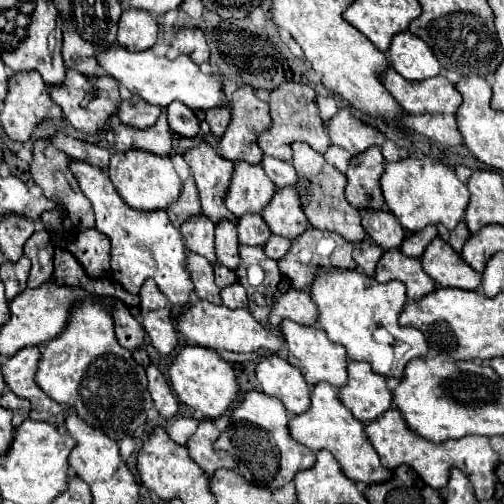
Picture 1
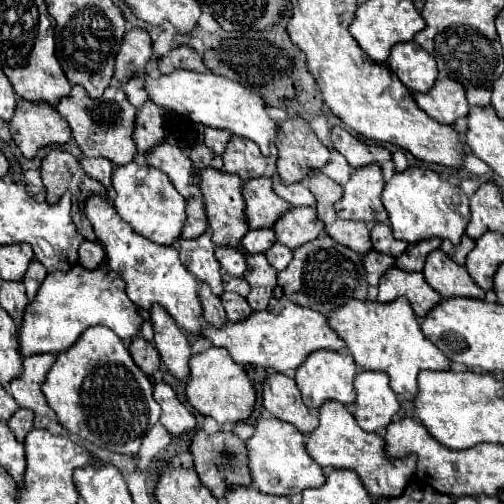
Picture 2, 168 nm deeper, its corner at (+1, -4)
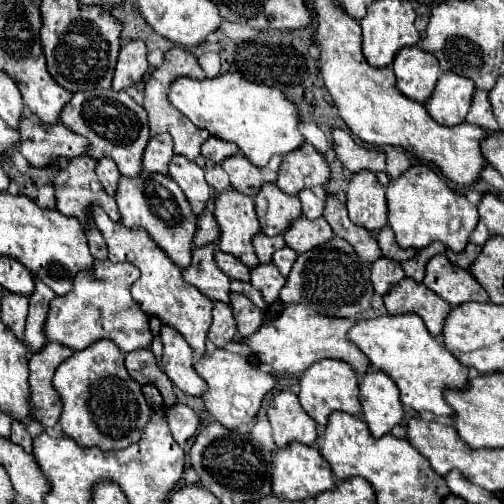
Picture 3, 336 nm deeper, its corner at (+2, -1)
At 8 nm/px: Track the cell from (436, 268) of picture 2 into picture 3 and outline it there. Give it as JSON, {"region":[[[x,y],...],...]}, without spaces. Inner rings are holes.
{"region":[[[437,255],[429,261],[423,285],[437,293],[441,299],[445,299],[451,307],[457,307],[467,301],[489,301],[487,291],[477,283],[471,271],[451,265],[445,255]]]}

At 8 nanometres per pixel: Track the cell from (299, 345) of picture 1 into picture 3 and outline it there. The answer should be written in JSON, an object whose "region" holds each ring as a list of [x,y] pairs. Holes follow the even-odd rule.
{"region":[[[325,359],[317,361],[303,373],[303,379],[299,381],[299,401],[301,407],[307,411],[309,417],[317,421],[317,425],[327,425],[327,419],[333,411],[345,411],[349,415],[359,415],[361,413],[361,403],[359,403],[359,375],[345,363],[337,359]]]}

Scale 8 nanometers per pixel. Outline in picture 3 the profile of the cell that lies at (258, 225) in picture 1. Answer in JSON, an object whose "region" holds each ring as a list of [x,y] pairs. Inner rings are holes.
{"region":[[[259,233],[253,241],[255,245],[255,253],[259,257],[261,263],[271,263],[271,255],[277,251],[277,249],[283,249],[285,247],[285,241],[281,235],[277,237],[265,237],[263,233]]]}

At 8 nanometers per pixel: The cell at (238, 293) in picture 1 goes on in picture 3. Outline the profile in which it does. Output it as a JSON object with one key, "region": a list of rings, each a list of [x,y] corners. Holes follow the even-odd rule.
{"region":[[[231,293],[231,307],[237,317],[237,329],[241,337],[251,337],[263,323],[261,309],[241,293]]]}

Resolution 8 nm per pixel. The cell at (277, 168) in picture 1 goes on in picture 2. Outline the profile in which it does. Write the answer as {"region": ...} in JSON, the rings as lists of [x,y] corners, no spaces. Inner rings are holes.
{"region":[[[278,174],[272,180],[274,180],[274,192],[278,196],[282,196],[286,202],[290,202],[292,206],[314,206],[316,204],[312,192],[306,188],[304,182],[282,184],[282,180],[280,180]]]}

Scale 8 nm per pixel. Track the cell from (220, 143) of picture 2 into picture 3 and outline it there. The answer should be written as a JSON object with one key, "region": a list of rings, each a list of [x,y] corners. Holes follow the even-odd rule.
{"region":[[[209,137],[209,141],[205,141],[205,145],[203,145],[203,149],[201,149],[201,155],[203,155],[205,159],[211,159],[211,161],[217,163],[217,165],[223,163],[225,159],[237,155],[237,153],[239,153],[237,145],[229,145],[227,141],[217,141],[215,137]]]}

